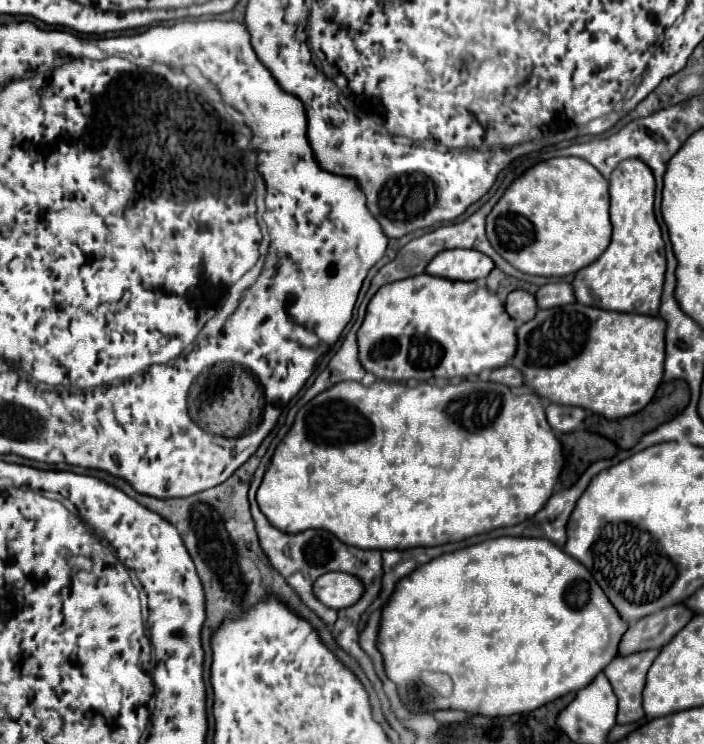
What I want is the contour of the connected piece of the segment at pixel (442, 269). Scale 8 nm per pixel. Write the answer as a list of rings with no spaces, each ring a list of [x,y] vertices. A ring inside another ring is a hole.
[[[443,250],[425,268],[431,276],[449,280],[479,280],[495,268],[493,260],[477,250]]]

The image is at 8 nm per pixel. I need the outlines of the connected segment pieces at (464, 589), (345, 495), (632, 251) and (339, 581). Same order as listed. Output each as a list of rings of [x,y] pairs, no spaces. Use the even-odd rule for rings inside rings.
[[[501,536],[501,538],[485,540],[485,542],[455,550],[455,552],[441,554],[441,556],[433,558],[431,562],[427,562],[425,566],[417,568],[407,578],[403,578],[397,584],[393,596],[385,604],[385,616],[381,616],[377,646],[381,648],[381,656],[383,656],[383,664],[385,664],[385,672],[387,672],[389,680],[397,686],[397,694],[399,694],[401,702],[413,714],[437,712],[437,710],[461,710],[467,714],[481,714],[481,716],[513,716],[513,714],[537,710],[539,706],[543,706],[547,702],[553,702],[569,692],[577,692],[579,688],[585,688],[589,684],[589,680],[593,680],[599,672],[603,672],[603,668],[615,658],[617,644],[619,644],[621,636],[625,634],[625,630],[627,630],[627,624],[619,618],[613,604],[609,604],[603,590],[597,586],[591,572],[581,562],[577,562],[575,558],[565,554],[559,546],[555,546],[553,542],[543,540],[543,538]],[[437,672],[449,676],[451,686],[453,686],[449,696],[445,696],[439,690],[435,690],[433,686],[429,686],[423,678],[425,674],[437,674]]]
[[[463,380],[455,386],[443,388],[427,382],[419,382],[415,386],[393,382],[373,382],[371,386],[363,386],[361,382],[339,382],[333,388],[317,394],[297,412],[291,430],[275,448],[271,466],[267,468],[263,482],[257,490],[257,504],[261,512],[265,512],[267,520],[275,528],[281,528],[281,532],[305,532],[305,528],[325,528],[327,532],[333,532],[341,542],[367,550],[407,550],[417,546],[441,546],[447,542],[459,542],[469,536],[489,532],[493,528],[515,526],[517,522],[527,520],[549,500],[561,466],[561,444],[547,424],[541,400],[535,394],[513,396],[505,384],[485,380]]]
[[[623,160],[609,178],[613,236],[607,250],[573,278],[573,292],[579,304],[603,310],[655,316],[665,278],[665,244],[653,214],[655,180],[641,160]]]
[[[327,572],[315,580],[313,592],[325,606],[341,610],[353,606],[359,600],[359,596],[363,594],[363,584],[351,574]]]

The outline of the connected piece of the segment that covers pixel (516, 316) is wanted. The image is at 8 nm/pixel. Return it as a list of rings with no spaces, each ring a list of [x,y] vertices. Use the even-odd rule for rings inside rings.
[[[515,290],[507,296],[505,302],[505,310],[507,314],[521,326],[525,322],[529,322],[535,314],[537,314],[537,304],[535,304],[535,296],[525,292],[525,290]]]

